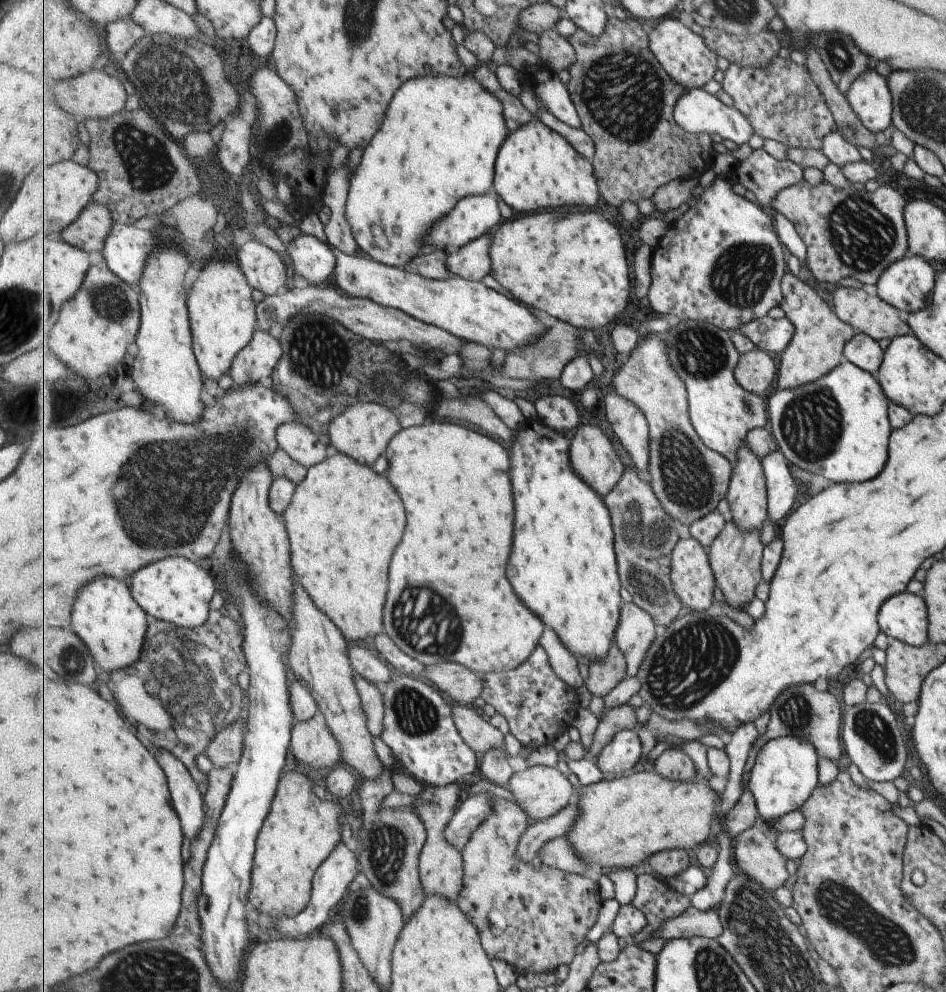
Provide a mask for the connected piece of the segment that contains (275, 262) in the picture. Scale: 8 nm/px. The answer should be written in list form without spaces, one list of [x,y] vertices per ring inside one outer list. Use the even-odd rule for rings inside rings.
[[[252,239],[236,249],[237,262],[256,290],[266,295],[278,295],[288,288],[291,268],[285,268],[281,254]]]

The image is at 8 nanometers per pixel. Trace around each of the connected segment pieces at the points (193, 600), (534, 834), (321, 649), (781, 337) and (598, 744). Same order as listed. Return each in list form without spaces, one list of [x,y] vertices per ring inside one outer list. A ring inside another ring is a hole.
[[[169,557],[153,562],[139,570],[128,581],[133,598],[155,618],[175,623],[177,626],[197,628],[208,621],[211,609],[209,602],[215,596],[216,575],[201,568],[196,562],[185,557]]]
[[[578,800],[578,803],[569,804],[559,814],[555,814],[547,820],[532,821],[527,832],[521,838],[517,856],[525,862],[531,862],[547,842],[555,840],[555,838],[567,837],[579,816],[581,816],[581,810],[579,810]]]
[[[293,569],[293,574],[295,574],[294,580],[294,594],[293,594],[293,605],[292,605],[292,618],[294,619],[294,630],[292,632],[293,636],[293,644],[289,653],[289,664],[291,665],[291,670],[293,670],[293,674],[295,674],[296,680],[301,682],[301,684],[305,685],[305,688],[311,692],[311,696],[315,698],[315,702],[317,702],[317,706],[319,706],[319,711],[321,711],[325,718],[327,718],[327,722],[329,723],[329,728],[331,728],[331,732],[333,732],[333,736],[337,738],[337,744],[341,746],[341,754],[343,754],[342,759],[345,762],[345,765],[351,766],[351,768],[357,770],[359,772],[362,779],[371,779],[377,778],[381,772],[383,772],[383,764],[381,764],[381,760],[379,760],[379,756],[377,756],[377,752],[375,752],[375,746],[373,746],[373,734],[369,732],[369,724],[367,720],[367,714],[365,714],[365,710],[363,710],[362,700],[360,698],[359,690],[357,688],[357,682],[355,682],[355,671],[353,669],[351,658],[348,656],[348,646],[349,642],[345,639],[344,632],[340,630],[339,627],[336,626],[334,621],[329,618],[327,614],[323,610],[320,610],[317,607],[317,604],[314,602],[314,599],[309,592],[304,588],[303,584],[301,584],[299,578],[297,578],[296,573]]]
[[[763,317],[745,324],[739,330],[751,338],[759,349],[772,355],[781,354],[789,346],[796,332],[795,325],[791,324],[786,317],[780,319]]]
[[[621,704],[607,712],[599,720],[596,728],[593,742],[589,750],[589,759],[597,764],[597,756],[610,742],[613,742],[615,734],[621,730],[636,730],[638,728],[637,718],[635,718],[635,709],[627,704]]]

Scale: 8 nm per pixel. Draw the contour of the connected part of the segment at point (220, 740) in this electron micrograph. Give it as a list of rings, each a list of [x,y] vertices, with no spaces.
[[[233,722],[227,730],[217,734],[217,738],[209,744],[205,755],[211,760],[215,768],[229,768],[233,764],[239,764],[244,751],[244,737],[247,729],[243,722]]]

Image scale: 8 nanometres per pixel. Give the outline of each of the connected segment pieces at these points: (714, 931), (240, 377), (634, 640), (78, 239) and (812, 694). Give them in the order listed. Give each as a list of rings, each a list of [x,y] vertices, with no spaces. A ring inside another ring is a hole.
[[[691,905],[681,916],[667,920],[663,926],[657,928],[655,938],[663,940],[680,938],[709,938],[717,940],[724,931],[724,923],[720,917],[720,910],[703,912]]]
[[[257,328],[252,341],[233,361],[230,376],[238,386],[256,384],[262,378],[271,377],[283,357],[279,338]]]
[[[622,604],[615,642],[628,661],[628,676],[638,676],[647,650],[656,640],[656,623],[637,604]]]
[[[91,202],[84,208],[81,216],[59,236],[65,242],[96,257],[105,248],[105,242],[115,223],[111,208]]]
[[[813,683],[805,684],[805,686],[791,686],[777,698],[777,702],[771,706],[769,712],[770,722],[766,733],[760,737],[753,748],[756,752],[768,740],[793,734],[797,738],[805,738],[807,742],[811,742],[813,748],[817,750],[817,756],[829,758],[833,762],[839,758],[841,754],[839,747],[841,712],[839,704],[828,691],[815,690]]]

